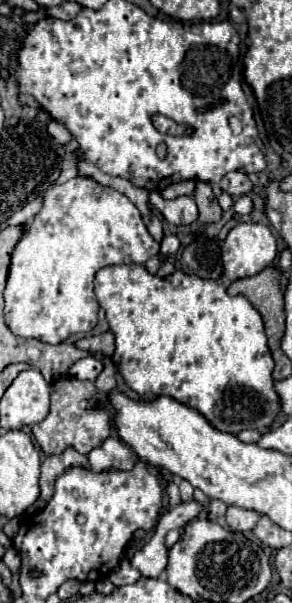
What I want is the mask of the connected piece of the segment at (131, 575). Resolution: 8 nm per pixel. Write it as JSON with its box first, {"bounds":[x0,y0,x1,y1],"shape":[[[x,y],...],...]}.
{"bounds":[108,558,140,586],"shape":[[[124,558],[118,562],[118,566],[110,572],[108,578],[114,586],[124,586],[124,584],[134,584],[140,578],[140,572]]]}

